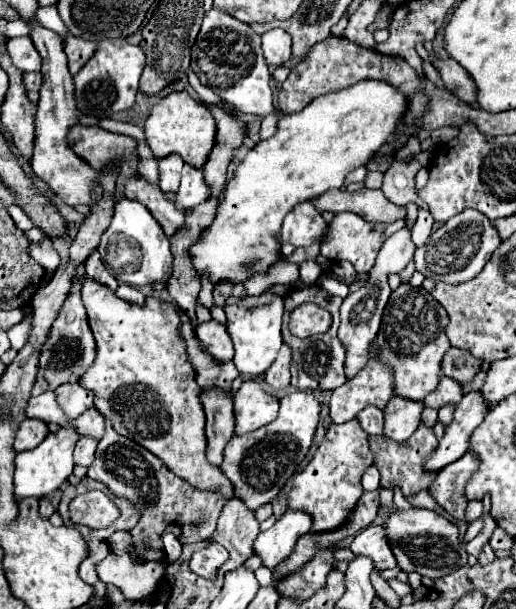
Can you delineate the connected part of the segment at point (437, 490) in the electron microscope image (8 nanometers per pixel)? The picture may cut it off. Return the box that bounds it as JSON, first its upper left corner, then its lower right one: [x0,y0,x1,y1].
[427,453,477,521]

